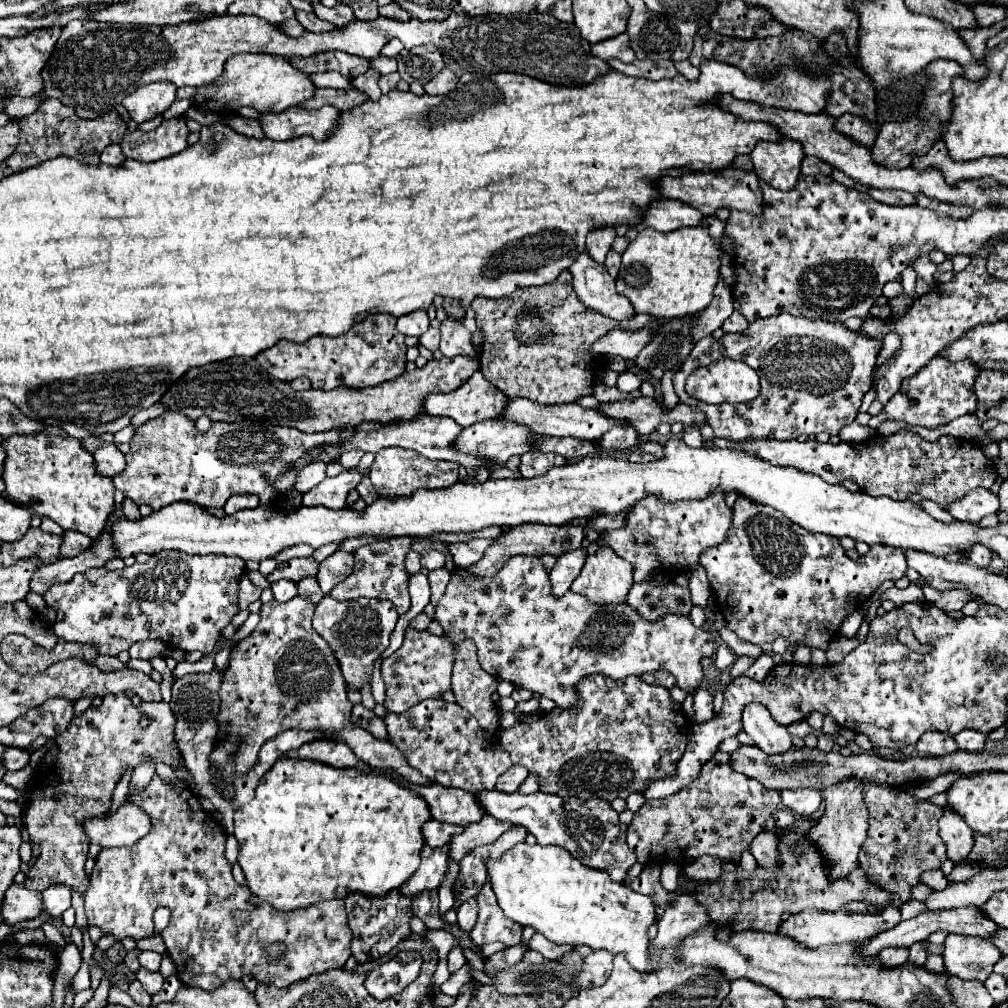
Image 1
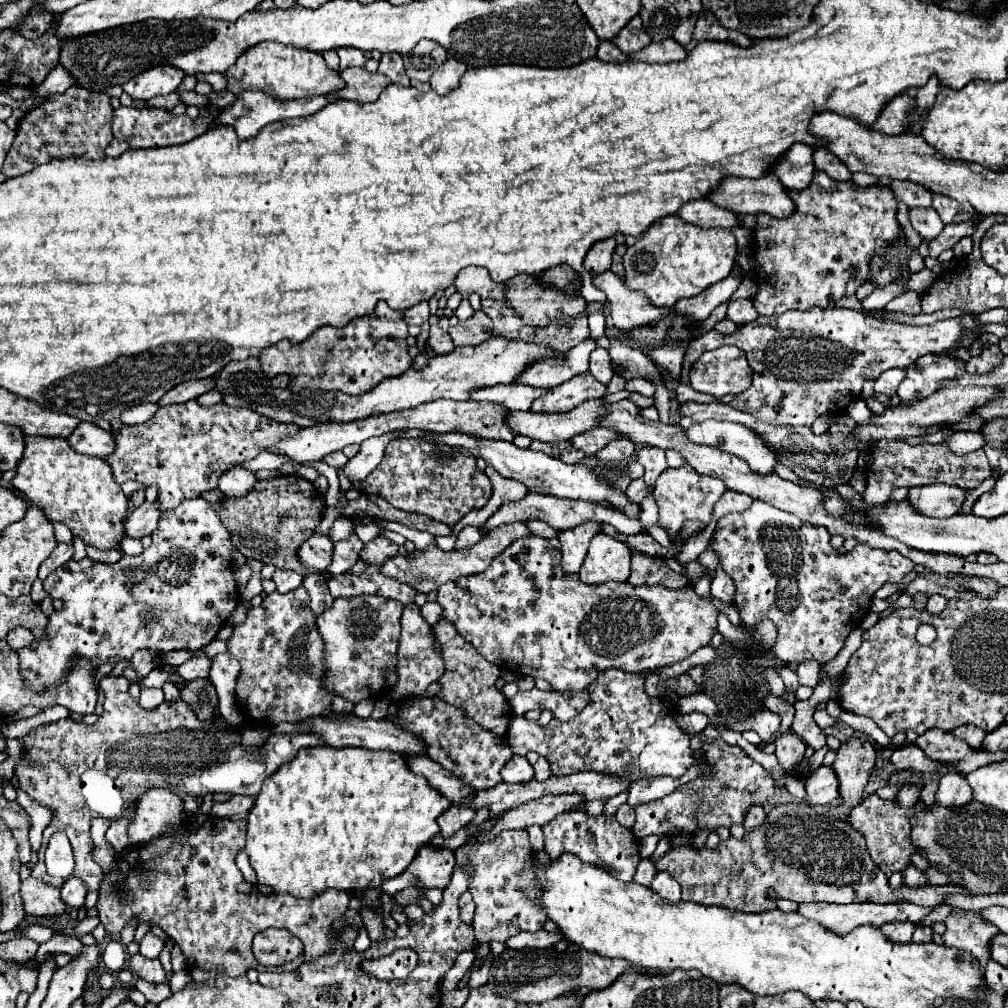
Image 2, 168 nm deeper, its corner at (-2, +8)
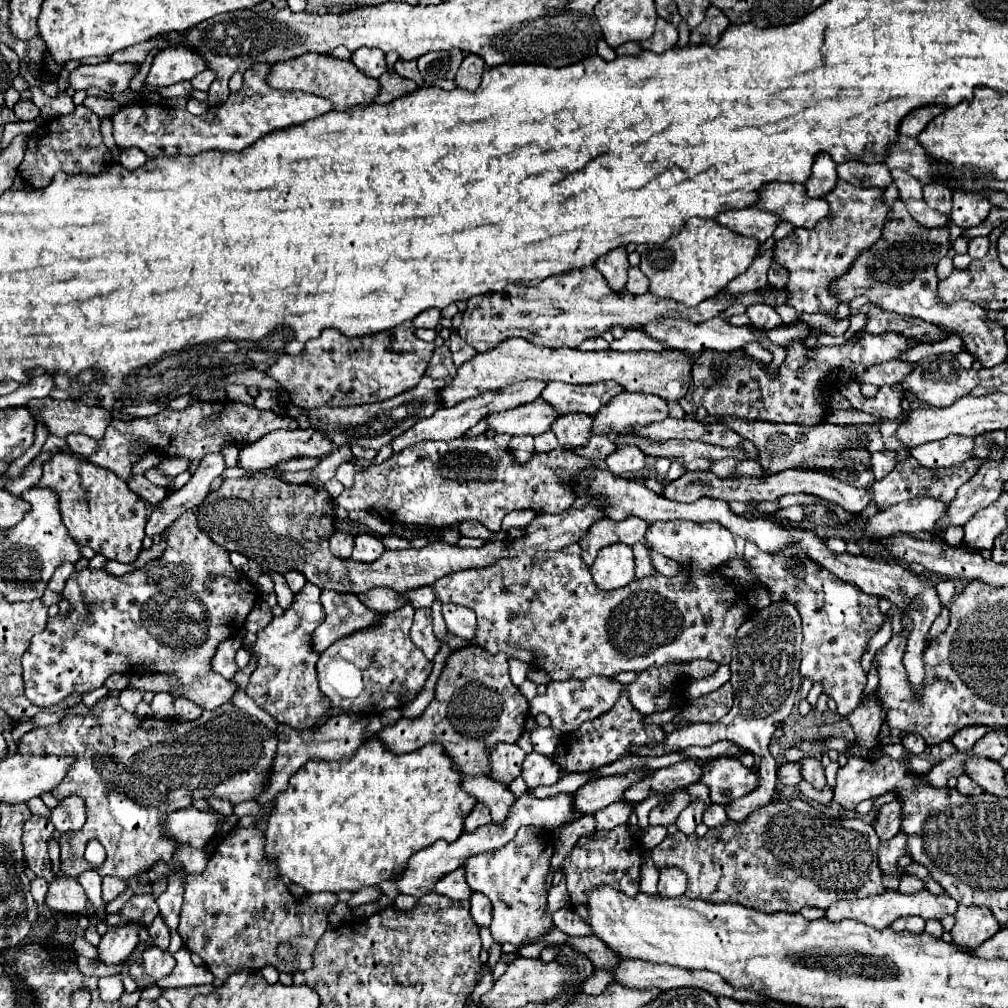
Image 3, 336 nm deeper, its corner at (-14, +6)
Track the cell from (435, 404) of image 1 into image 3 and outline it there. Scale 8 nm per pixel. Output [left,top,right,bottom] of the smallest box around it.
[541,383,623,415]

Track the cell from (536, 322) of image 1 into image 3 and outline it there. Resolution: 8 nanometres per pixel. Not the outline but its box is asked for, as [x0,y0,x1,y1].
[553,413,593,449]

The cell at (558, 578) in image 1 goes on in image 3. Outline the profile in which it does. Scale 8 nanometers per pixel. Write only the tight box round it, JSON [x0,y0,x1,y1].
[579,517,649,565]

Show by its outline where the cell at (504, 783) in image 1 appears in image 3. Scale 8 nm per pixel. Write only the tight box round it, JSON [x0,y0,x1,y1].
[521,751,561,789]

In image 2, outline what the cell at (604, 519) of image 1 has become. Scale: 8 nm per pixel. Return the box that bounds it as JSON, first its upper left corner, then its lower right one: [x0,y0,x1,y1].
[625,479,647,503]

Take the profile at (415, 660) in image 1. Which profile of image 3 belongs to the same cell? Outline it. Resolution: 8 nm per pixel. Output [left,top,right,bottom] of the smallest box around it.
[411,609,441,661]

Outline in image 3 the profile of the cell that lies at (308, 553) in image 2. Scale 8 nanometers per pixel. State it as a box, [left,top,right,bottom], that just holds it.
[329,531,355,559]

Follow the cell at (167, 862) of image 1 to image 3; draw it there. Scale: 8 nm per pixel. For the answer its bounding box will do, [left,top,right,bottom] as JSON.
[177,825,337,981]

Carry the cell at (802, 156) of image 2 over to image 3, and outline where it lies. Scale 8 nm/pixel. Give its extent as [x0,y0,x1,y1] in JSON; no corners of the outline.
[805,153,837,199]

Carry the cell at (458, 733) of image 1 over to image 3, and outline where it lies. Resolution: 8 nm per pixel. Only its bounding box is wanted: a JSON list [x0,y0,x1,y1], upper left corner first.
[491,743,525,783]

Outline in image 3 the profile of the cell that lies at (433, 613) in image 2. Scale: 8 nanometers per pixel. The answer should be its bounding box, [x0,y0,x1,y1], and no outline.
[443,605,477,639]

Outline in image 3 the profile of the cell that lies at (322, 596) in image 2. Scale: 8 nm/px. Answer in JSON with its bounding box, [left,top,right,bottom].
[311,591,381,653]

